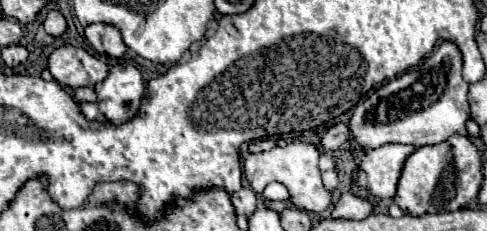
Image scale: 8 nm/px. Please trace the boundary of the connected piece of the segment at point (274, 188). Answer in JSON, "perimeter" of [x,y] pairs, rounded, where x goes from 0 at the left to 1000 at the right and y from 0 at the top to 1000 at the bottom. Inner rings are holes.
{"perimeter":[[[559,788],[546,805],[546,823],[538,831],[542,857],[559,857],[559,866],[587,866],[591,857],[591,823],[583,797],[571,797],[571,788]]]}

